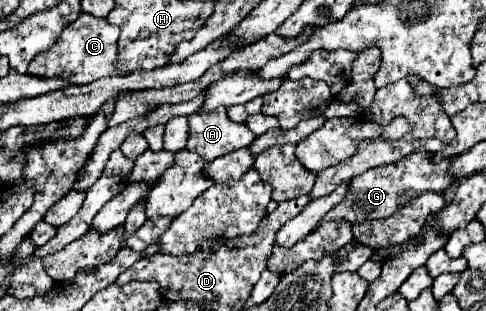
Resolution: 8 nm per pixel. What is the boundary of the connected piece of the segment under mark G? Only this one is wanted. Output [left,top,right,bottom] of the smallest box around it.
[319,152,457,224]

